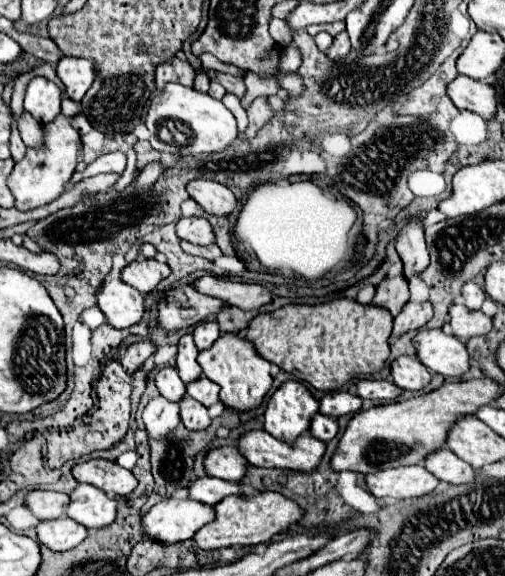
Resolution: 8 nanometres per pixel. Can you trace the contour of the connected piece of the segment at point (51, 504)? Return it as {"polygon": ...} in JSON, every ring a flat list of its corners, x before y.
{"polygon":[[35,490,27,494,27,508,41,520,55,520,67,516,67,502,69,494,49,492,49,490]]}

